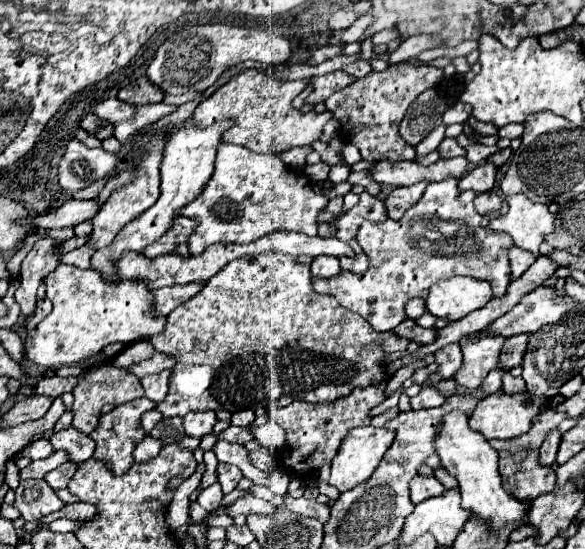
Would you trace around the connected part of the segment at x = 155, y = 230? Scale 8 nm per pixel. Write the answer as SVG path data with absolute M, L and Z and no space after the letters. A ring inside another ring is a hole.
M219 121L207 129L199 129L199 127L191 125L191 127L179 129L177 133L171 135L171 139L165 145L165 153L163 153L163 161L161 161L161 197L157 199L157 203L153 207L149 207L149 211L145 211L145 215L141 215L141 217L133 219L133 223L125 225L109 247L97 249L95 255L91 257L91 267L97 269L103 275L103 279L117 283L119 281L117 261L121 259L121 255L127 251L143 253L147 245L151 245L153 241L157 241L161 235L165 235L169 231L179 209L185 207L187 203L195 201L203 193L207 181L213 175L215 149L221 141L223 131L229 125L231 125L231 121Z

